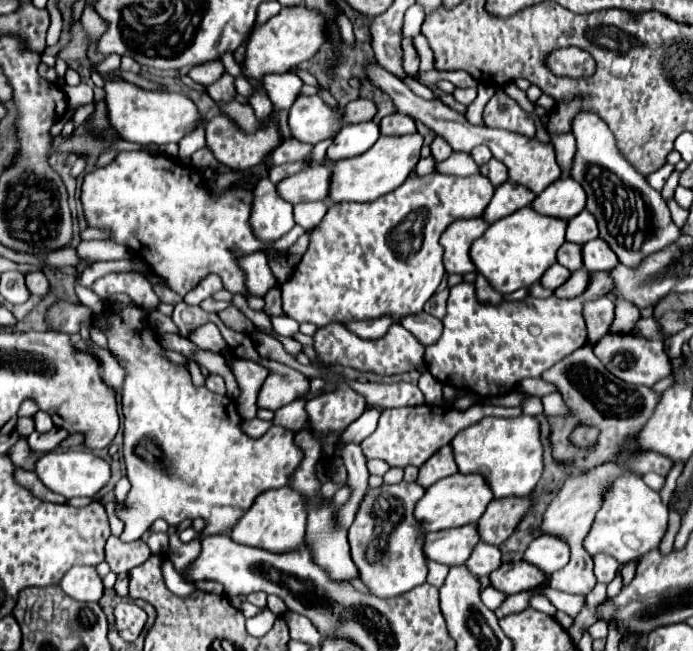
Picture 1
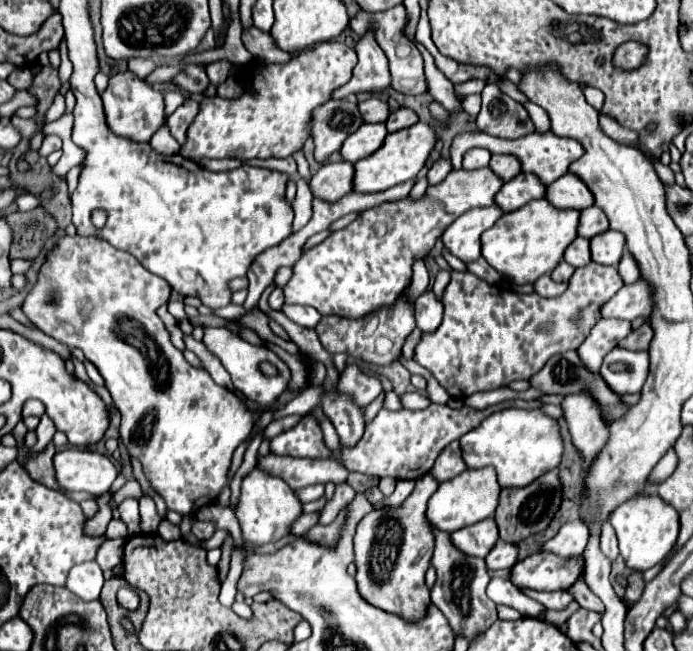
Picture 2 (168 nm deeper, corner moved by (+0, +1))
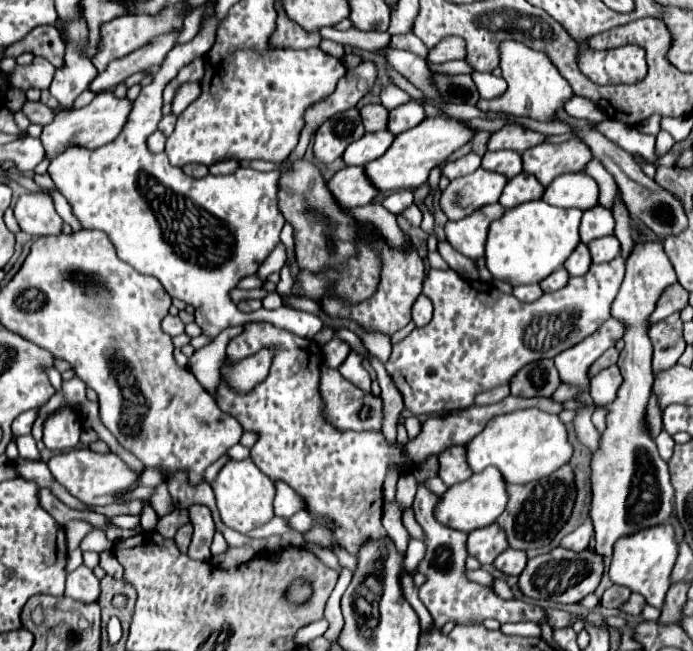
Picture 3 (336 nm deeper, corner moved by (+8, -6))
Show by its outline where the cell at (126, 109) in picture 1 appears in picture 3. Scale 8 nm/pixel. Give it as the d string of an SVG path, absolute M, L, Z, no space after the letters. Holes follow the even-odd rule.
M102 92L102 94L94 96L94 100L80 110L64 110L64 112L56 114L56 118L48 126L44 126L42 136L40 136L40 142L44 146L44 158L52 160L58 154L62 154L68 146L80 146L80 148L94 150L94 148L100 148L100 146L112 142L122 132L130 110L132 110L130 100L126 100L126 98L118 100L112 92ZM70 136L72 136L72 142L70 142Z

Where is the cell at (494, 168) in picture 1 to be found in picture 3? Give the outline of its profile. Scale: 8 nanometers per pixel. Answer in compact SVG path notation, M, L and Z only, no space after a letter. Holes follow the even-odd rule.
M514 150L486 152L482 158L482 166L486 170L500 172L506 178L514 178L522 172L522 156L520 156L520 152L514 152Z

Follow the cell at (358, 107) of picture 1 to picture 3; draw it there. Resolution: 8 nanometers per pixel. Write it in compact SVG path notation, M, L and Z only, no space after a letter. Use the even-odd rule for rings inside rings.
M368 104L360 110L362 114L362 122L366 132L378 132L378 130L386 130L386 122L388 122L388 110L382 104Z

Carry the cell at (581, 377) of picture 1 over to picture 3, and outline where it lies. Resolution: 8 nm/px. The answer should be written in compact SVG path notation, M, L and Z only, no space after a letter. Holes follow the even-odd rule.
M542 358L538 362L526 364L514 380L510 380L512 396L532 398L532 396L552 396L554 390L560 386L560 376L552 360Z

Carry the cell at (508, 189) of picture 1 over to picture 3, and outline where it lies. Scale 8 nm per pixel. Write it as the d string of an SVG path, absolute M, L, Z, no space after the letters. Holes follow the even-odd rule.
M518 174L512 180L508 180L502 196L500 196L500 204L504 208L514 208L522 202L530 202L530 200L540 200L544 194L544 186L532 176L532 174Z

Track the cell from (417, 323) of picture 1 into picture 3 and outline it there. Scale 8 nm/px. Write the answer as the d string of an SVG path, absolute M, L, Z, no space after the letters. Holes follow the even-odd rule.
M420 294L412 306L412 322L416 326L426 326L430 318L432 318L432 302L424 294Z

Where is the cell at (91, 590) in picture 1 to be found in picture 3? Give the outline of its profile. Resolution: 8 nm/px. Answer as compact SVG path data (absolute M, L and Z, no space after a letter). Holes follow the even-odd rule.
M82 564L66 576L66 596L80 602L94 602L100 596L100 580Z

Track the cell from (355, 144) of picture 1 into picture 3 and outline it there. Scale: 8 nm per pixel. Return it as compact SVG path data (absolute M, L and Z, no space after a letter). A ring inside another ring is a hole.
M388 130L364 134L360 140L352 142L346 148L342 158L348 166L366 166L368 162L380 158L390 148L392 142L394 142L394 134L390 134Z

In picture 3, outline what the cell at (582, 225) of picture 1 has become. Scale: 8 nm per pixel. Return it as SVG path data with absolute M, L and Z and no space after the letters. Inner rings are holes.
M594 206L584 212L582 224L580 224L580 238L584 244L588 244L594 238L608 236L612 234L612 230L614 230L614 218L610 210L602 206Z

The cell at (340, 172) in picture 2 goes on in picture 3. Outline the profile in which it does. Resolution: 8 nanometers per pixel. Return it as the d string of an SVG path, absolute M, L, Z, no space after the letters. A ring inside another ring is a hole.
M346 166L336 172L332 180L328 180L328 188L344 208L372 204L380 194L370 186L370 178L366 178L366 170L360 166Z

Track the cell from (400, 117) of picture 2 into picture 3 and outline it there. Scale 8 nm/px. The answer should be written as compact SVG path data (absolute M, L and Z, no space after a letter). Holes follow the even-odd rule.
M406 102L396 106L394 110L390 110L390 118L388 118L388 130L392 134L402 134L414 126L418 126L422 120L426 118L426 112L422 108L422 104L418 102Z

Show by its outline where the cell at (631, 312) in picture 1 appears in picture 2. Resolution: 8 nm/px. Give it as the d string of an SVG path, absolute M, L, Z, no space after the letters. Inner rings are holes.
M624 251L622 259L620 259L618 273L622 275L622 281L624 281L624 283L632 283L636 277L640 277L638 265L636 265L636 261L634 261L634 259L628 255L628 251Z

